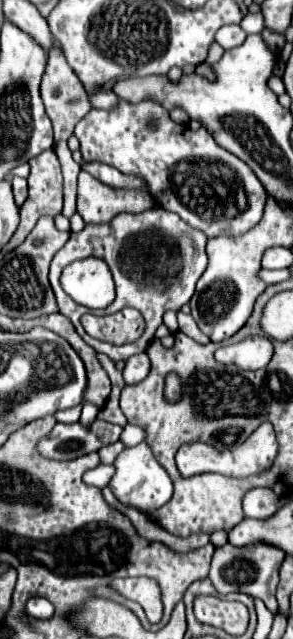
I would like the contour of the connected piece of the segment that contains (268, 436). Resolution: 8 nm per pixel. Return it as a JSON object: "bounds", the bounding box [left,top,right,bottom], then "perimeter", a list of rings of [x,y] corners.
{"bounds":[179,422,277,476],"perimeter":[[[265,422],[235,452],[219,452],[213,446],[207,446],[201,442],[185,444],[181,448],[179,468],[181,468],[181,474],[185,474],[185,476],[203,474],[203,472],[217,472],[217,474],[225,474],[225,476],[249,476],[249,474],[257,474],[257,472],[263,472],[265,468],[269,468],[269,464],[275,460],[275,454],[277,454],[275,432],[273,432],[273,426],[269,422]]]}

